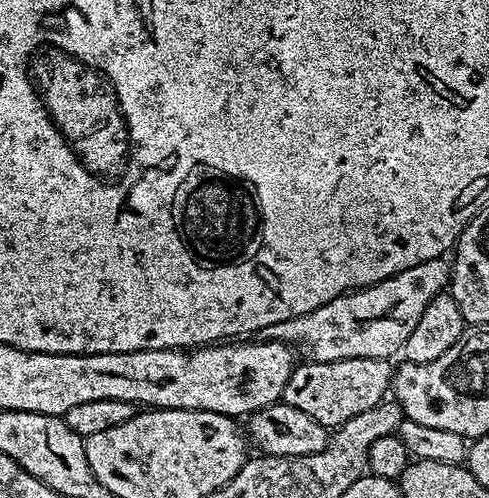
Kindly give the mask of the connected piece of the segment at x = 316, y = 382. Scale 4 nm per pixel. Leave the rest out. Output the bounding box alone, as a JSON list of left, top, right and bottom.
[282,359,391,427]

